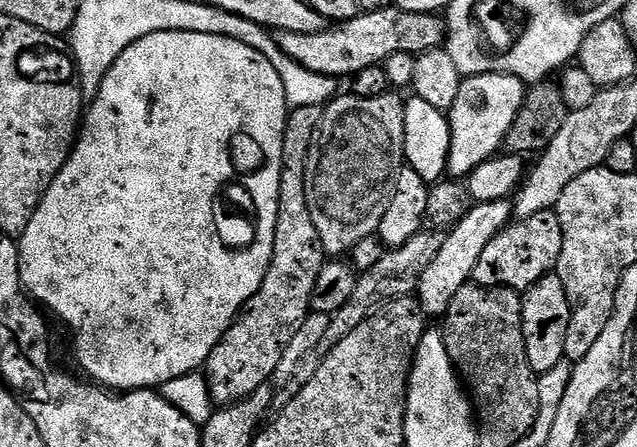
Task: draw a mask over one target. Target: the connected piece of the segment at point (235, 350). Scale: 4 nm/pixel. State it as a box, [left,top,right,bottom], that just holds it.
[207,107,325,406]

